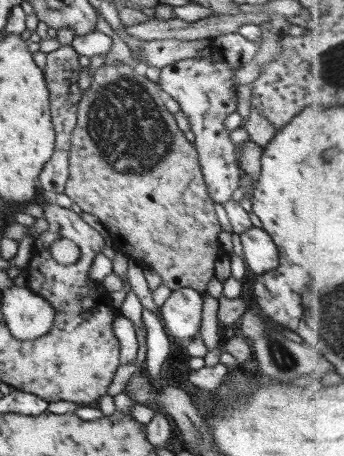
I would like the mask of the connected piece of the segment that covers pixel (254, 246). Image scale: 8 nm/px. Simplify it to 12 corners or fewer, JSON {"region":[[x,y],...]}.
{"region":[[264,229],[240,234],[245,266],[256,275],[279,265]]}

